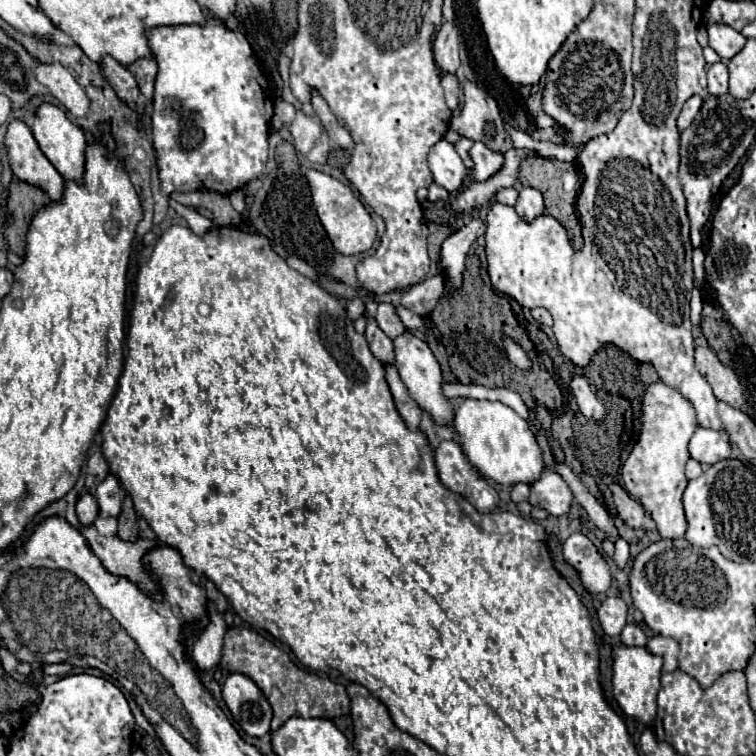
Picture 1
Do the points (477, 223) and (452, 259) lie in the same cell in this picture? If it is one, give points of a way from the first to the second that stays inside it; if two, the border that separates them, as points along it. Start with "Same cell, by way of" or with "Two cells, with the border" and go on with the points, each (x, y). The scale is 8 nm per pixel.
Same cell, by way of (458, 239)

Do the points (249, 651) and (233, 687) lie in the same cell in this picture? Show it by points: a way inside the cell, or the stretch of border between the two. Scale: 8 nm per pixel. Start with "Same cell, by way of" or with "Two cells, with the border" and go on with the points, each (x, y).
Two cells, with the border (227, 673), (237, 672), (247, 675), (247, 677), (255, 681), (259, 689), (267, 696), (273, 710), (270, 732)

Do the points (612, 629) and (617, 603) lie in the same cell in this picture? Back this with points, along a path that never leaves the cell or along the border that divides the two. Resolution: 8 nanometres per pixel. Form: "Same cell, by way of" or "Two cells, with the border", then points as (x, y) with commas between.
Same cell, by way of (618, 622)

